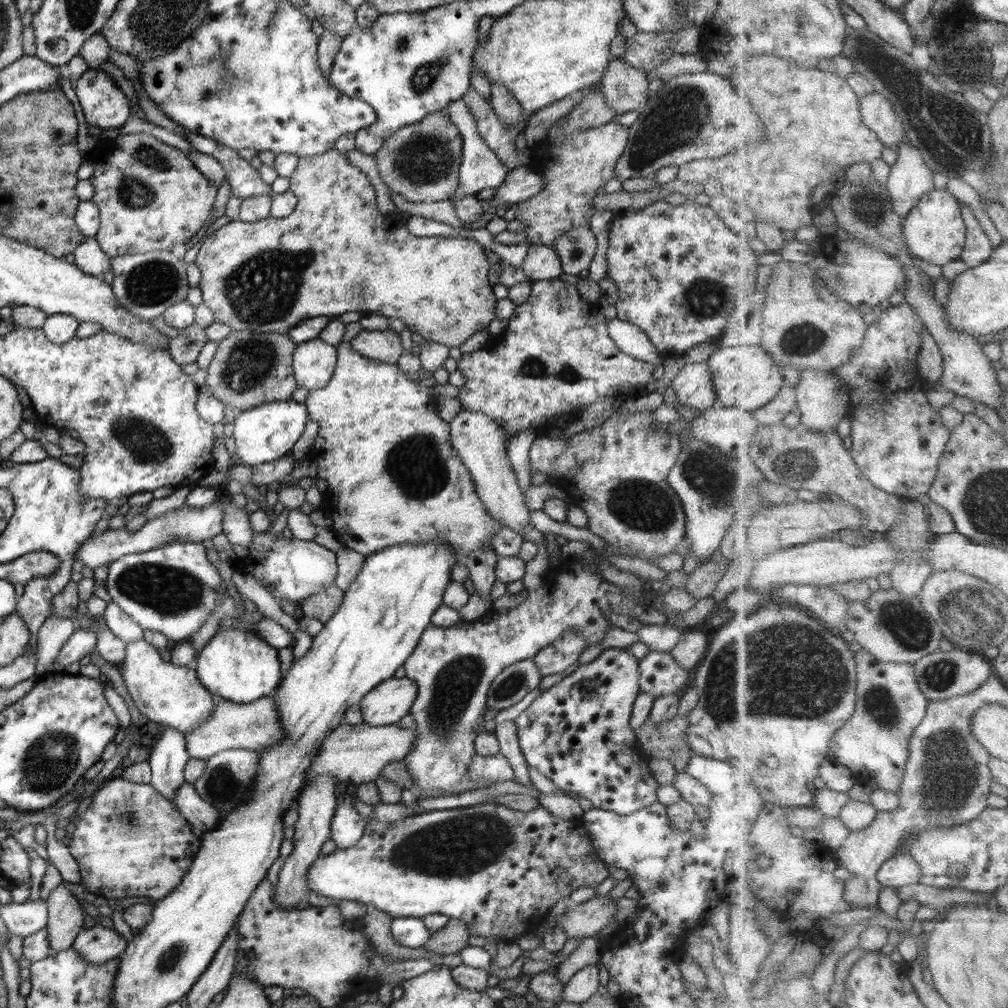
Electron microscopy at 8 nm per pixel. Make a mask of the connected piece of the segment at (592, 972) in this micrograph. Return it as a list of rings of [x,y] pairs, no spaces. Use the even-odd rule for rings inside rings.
[[[599,964],[587,965],[577,971],[566,983],[562,996],[566,1002],[581,1003],[598,993],[600,986]]]

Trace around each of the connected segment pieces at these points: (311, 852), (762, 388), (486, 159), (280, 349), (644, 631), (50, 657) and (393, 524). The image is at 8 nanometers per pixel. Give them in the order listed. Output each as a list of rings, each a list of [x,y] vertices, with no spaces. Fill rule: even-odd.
[[[331,774],[316,776],[313,782],[303,788],[297,799],[298,820],[294,823],[294,837],[291,839],[294,843],[292,853],[286,858],[284,866],[281,868],[277,883],[276,892],[272,894],[272,901],[280,909],[295,908],[302,899],[301,897],[310,892],[308,888],[308,869],[310,865],[320,857],[322,845],[330,839],[332,826],[331,820],[336,812],[336,786],[339,781]]]
[[[725,339],[720,341],[717,349],[709,356],[707,364],[718,404],[726,408],[748,409],[753,412],[760,410],[769,405],[787,384],[784,366],[762,344],[733,346]]]
[[[462,99],[456,100],[451,102],[445,110],[448,118],[456,124],[456,128],[458,128],[462,136],[462,158],[458,172],[458,187],[455,189],[449,201],[455,204],[460,198],[468,195],[476,195],[486,188],[500,189],[500,186],[504,185],[506,176],[510,171],[502,164],[500,158],[496,156],[496,152],[489,146],[486,146],[486,142],[484,142],[484,138],[480,136],[480,132],[478,132],[478,128],[476,128],[476,120],[474,120],[474,116],[470,114],[466,102]]]
[[[252,329],[233,330],[218,343],[216,354],[206,370],[206,386],[210,388],[214,399],[225,406],[232,406],[237,413],[266,402],[290,400],[298,387],[292,374],[292,353],[296,346],[296,342],[292,342],[288,334]]]
[[[645,624],[636,632],[639,642],[646,644],[650,651],[670,653],[678,645],[684,631],[672,624]]]
[[[50,615],[38,631],[36,631],[37,643],[37,676],[50,665],[70,636],[74,634],[78,627],[68,617],[60,618],[56,615]]]
[[[338,342],[337,363],[330,378],[330,382],[318,390],[310,390],[305,400],[304,406],[307,408],[308,418],[320,424],[318,436],[314,440],[313,448],[310,455],[316,460],[317,476],[324,478],[328,482],[326,493],[328,495],[327,515],[332,519],[332,530],[336,533],[336,538],[344,544],[344,547],[356,550],[365,557],[374,554],[382,549],[390,548],[390,546],[398,546],[402,544],[428,544],[432,540],[440,540],[440,544],[448,544],[456,556],[461,561],[466,554],[474,550],[488,550],[493,548],[492,535],[502,528],[502,524],[498,523],[484,507],[482,499],[476,493],[472,484],[468,468],[458,454],[454,451],[450,439],[450,425],[444,422],[435,408],[435,397],[430,395],[430,384],[410,380],[408,374],[400,370],[398,366],[386,364],[366,358],[362,354],[358,354],[350,342]]]

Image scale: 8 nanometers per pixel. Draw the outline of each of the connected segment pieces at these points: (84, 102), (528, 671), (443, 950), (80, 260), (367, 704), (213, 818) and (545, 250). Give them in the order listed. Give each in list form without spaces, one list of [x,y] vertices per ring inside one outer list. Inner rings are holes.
[[[88,68],[78,78],[74,90],[90,126],[114,130],[132,116],[126,94],[108,72]]]
[[[533,659],[516,662],[501,673],[490,684],[486,707],[489,710],[503,710],[520,702],[526,694],[533,692],[542,680]]]
[[[449,919],[449,922],[441,930],[431,933],[430,939],[424,945],[428,952],[436,954],[459,954],[468,946],[468,933],[471,928],[460,923],[457,919]]]
[[[86,237],[74,250],[74,264],[92,276],[109,279],[112,270],[112,257],[102,251],[94,237]]]
[[[390,678],[381,684],[378,684],[365,698],[360,700],[357,705],[363,715],[363,723],[369,726],[389,726],[398,724],[406,715],[410,715],[411,707],[417,698],[416,684],[408,678]]]
[[[184,782],[175,794],[175,799],[183,818],[200,833],[214,829],[222,819],[219,810],[202,799],[193,784]]]
[[[530,245],[521,267],[533,282],[564,277],[561,266],[562,261],[551,246]]]

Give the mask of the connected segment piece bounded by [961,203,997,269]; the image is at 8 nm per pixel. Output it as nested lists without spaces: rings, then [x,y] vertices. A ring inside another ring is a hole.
[[[964,203],[963,212],[965,212],[965,220],[969,226],[969,242],[961,259],[975,269],[988,262],[996,253],[997,248],[988,238],[988,234],[984,232],[984,226],[976,218],[974,210]]]

